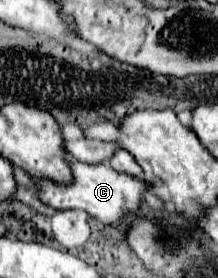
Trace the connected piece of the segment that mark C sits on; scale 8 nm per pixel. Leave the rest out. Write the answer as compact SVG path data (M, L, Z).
M70 160L70 168L72 168L72 182L70 184L58 184L58 182L46 180L46 178L32 180L34 186L38 188L38 198L42 204L46 204L54 210L66 210L66 208L84 210L92 218L102 222L104 226L116 226L124 214L138 210L140 196L146 190L146 184L142 180L116 172L108 162L84 164L78 160Z

